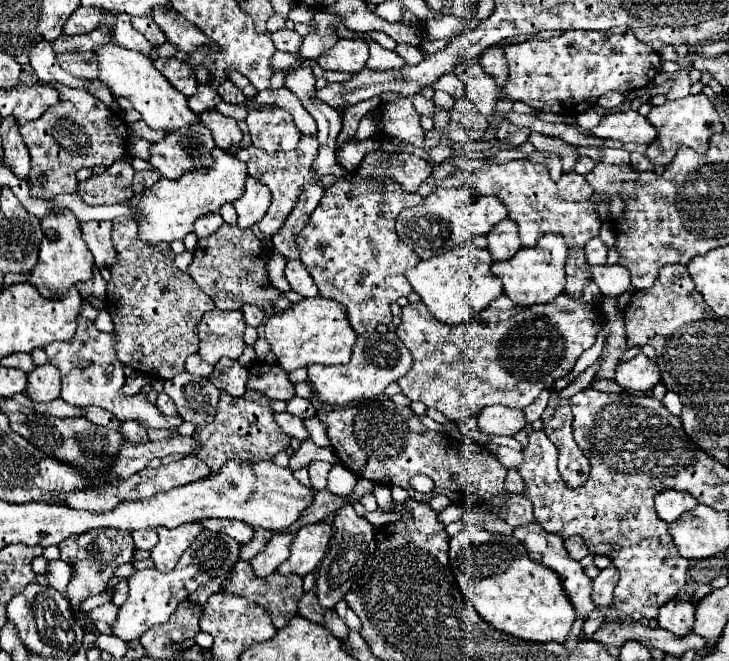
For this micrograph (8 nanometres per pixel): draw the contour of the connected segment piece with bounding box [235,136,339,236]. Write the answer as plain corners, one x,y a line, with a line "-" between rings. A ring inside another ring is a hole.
301,136
297,148
291,150
291,152
273,152
273,154
269,154
269,152
263,152
261,148
255,148
255,146
239,146
235,150
235,158
243,160
247,164
249,176
253,176
255,180
263,182
271,190
271,194
273,194
271,206
265,212
265,216
261,218
261,222
259,222
259,228
261,228
261,232
265,236
273,236
275,232
279,232
279,228
285,224
287,216
291,214
291,210
299,202
299,196
301,196
301,192
303,192
303,188
307,184
321,182
321,186
327,190
327,188
331,188
339,180
337,176
315,176
313,174
311,164
317,158
317,152
319,152
317,136

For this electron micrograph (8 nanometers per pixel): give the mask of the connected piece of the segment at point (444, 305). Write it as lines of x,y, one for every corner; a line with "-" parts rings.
471,240
459,244
455,250
421,260
417,266
405,272
413,290
421,296
421,302
443,324
461,324
475,318
487,304
503,294
501,280
491,272
491,254
477,248

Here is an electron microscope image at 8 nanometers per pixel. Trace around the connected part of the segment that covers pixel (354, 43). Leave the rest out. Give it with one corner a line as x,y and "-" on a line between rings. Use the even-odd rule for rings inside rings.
341,38
327,54
317,58
321,68
337,72
361,72
369,58
369,46
363,40
345,40

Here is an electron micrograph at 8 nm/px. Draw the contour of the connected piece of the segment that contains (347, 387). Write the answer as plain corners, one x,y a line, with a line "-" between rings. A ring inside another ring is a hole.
367,332
357,338
353,346
353,358
349,364
341,366
323,366
323,364
311,364
309,366
309,382
313,384
315,396
333,406
345,406
355,400
373,398
381,394
391,382
397,382
401,376
405,376
411,368
411,354
403,346
403,342
397,338
395,332
379,334
379,332

